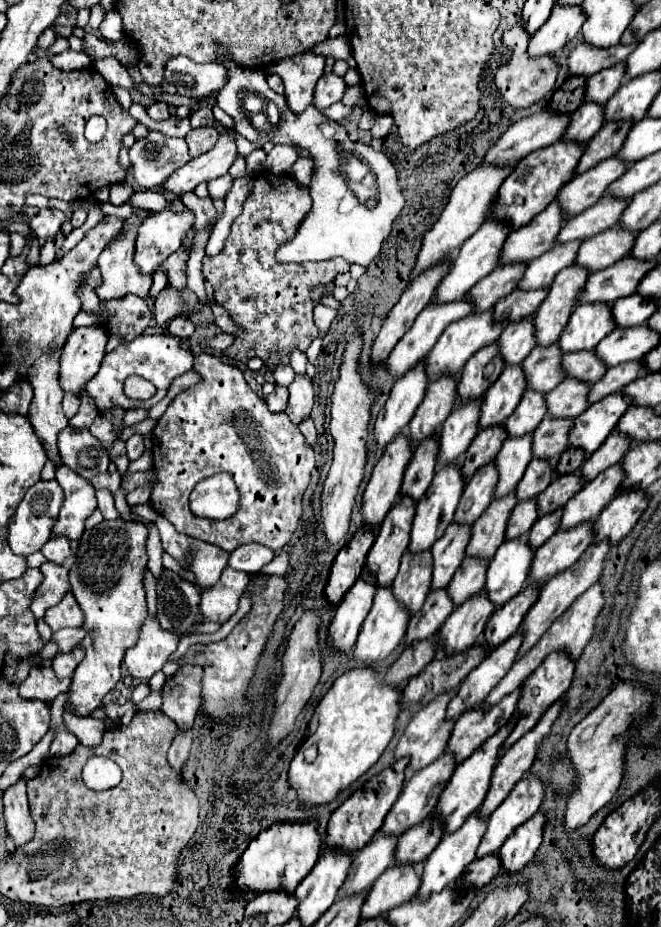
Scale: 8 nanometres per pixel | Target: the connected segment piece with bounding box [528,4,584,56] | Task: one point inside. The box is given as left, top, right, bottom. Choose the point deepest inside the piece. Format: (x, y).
(565, 22)

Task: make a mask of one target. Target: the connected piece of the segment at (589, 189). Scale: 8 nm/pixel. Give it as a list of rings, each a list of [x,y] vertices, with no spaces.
[[[616,156],[602,160],[594,168],[576,174],[560,192],[558,192],[558,202],[566,216],[576,216],[582,210],[590,208],[596,204],[608,190],[608,186],[620,178],[628,170],[628,164],[620,164]]]

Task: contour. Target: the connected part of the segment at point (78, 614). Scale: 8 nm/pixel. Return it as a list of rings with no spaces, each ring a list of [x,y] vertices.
[[[68,592],[60,604],[56,604],[54,608],[48,608],[48,612],[44,614],[44,620],[48,622],[52,632],[66,628],[66,626],[76,628],[76,626],[84,624],[84,612],[76,604],[76,598],[72,596],[72,592]]]

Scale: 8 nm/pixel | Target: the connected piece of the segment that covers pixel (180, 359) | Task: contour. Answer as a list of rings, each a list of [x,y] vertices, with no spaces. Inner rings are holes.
[[[142,334],[136,340],[132,340],[128,344],[120,344],[116,350],[108,352],[104,356],[104,360],[102,360],[102,366],[100,366],[98,374],[92,380],[88,380],[88,384],[84,386],[84,392],[94,400],[100,414],[104,414],[104,412],[108,412],[112,408],[124,408],[124,410],[138,408],[138,406],[152,408],[168,392],[168,386],[172,384],[172,380],[182,376],[184,372],[192,370],[192,364],[194,364],[194,356],[180,338],[170,336],[170,334],[154,334],[154,336]],[[132,374],[150,380],[156,386],[156,394],[152,398],[148,398],[148,400],[142,400],[142,402],[130,400],[124,394],[122,386],[124,386],[124,380],[128,376],[132,376]]]

